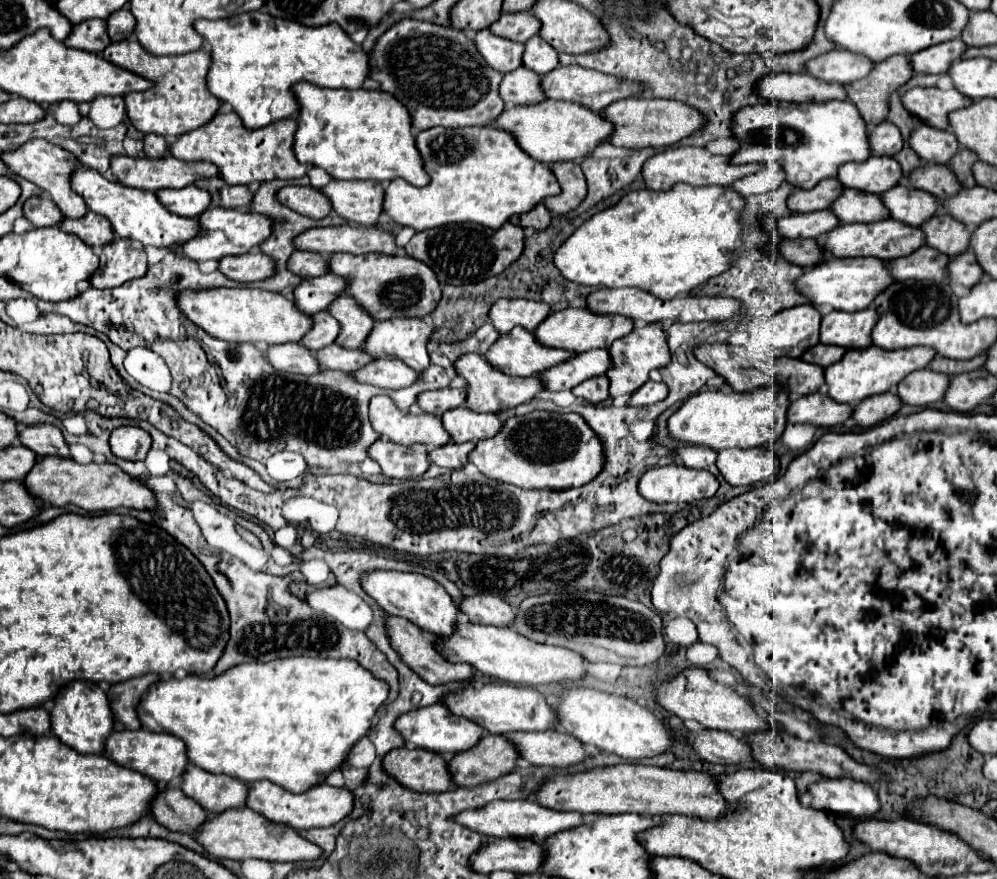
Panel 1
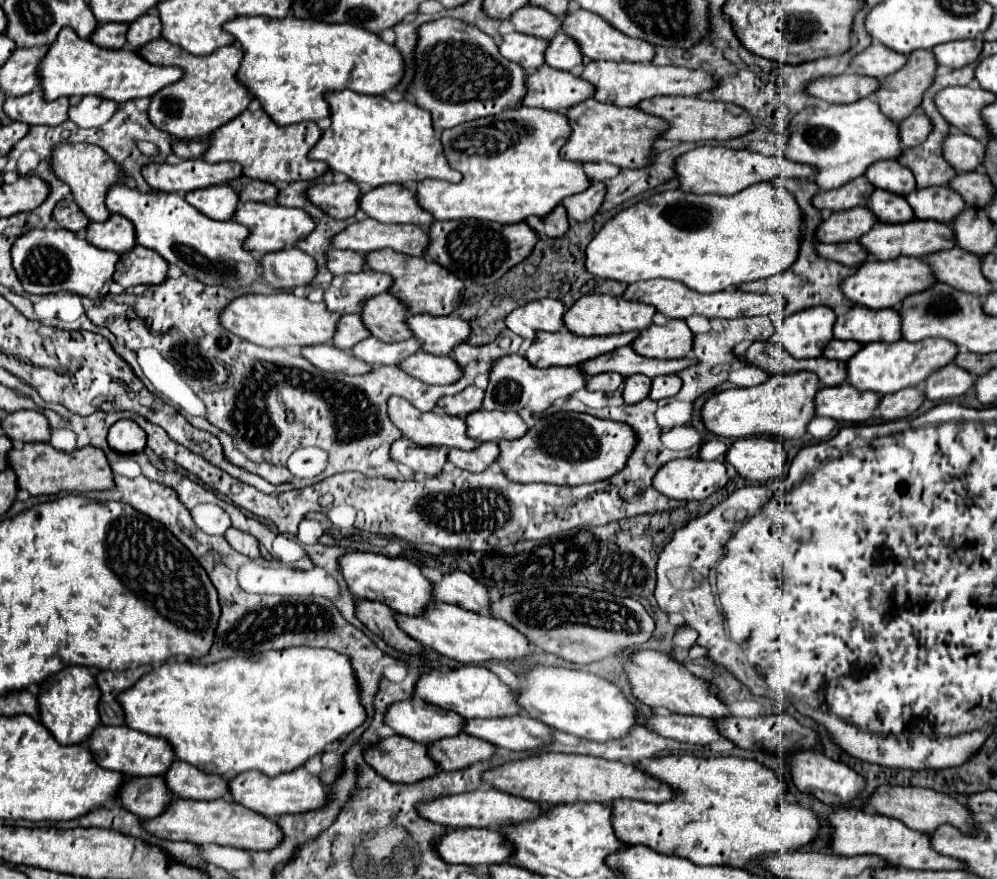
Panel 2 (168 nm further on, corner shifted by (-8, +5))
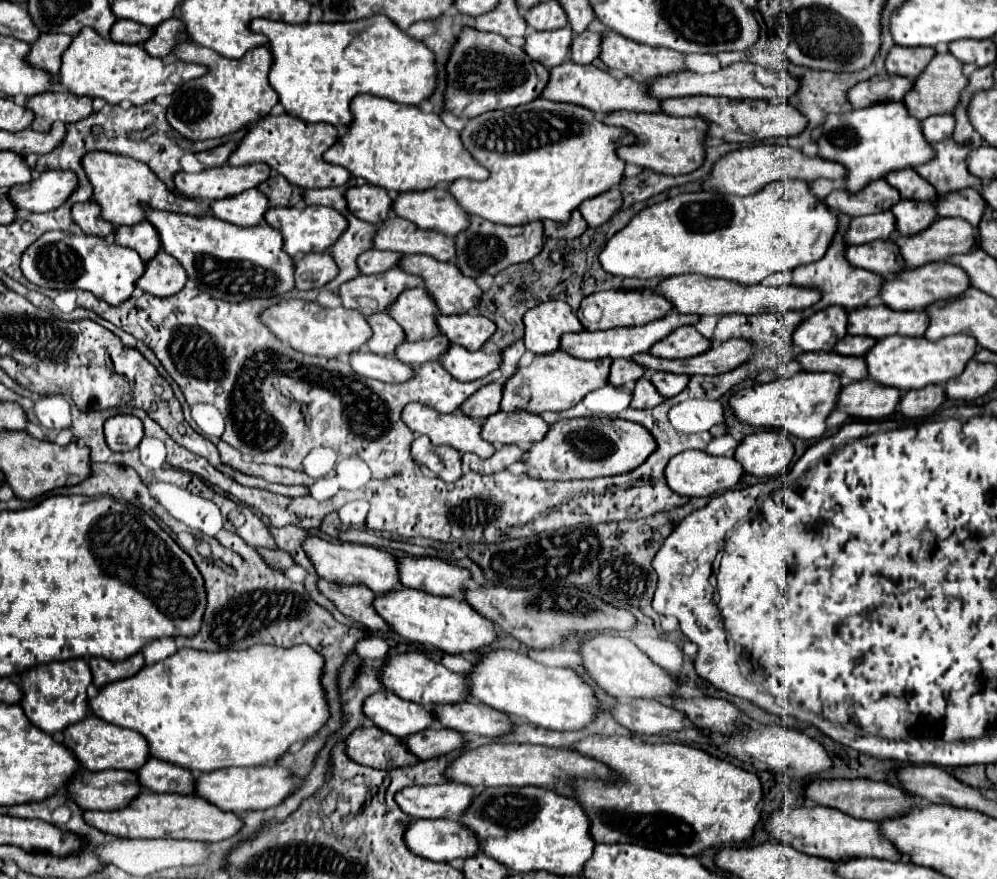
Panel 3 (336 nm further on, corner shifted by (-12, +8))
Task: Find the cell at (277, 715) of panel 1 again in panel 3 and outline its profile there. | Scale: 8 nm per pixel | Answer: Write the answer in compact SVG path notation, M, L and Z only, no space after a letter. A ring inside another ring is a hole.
M306 644L292 648L252 646L238 652L198 652L184 648L162 662L144 666L132 678L104 686L90 700L90 708L106 722L138 730L148 740L152 756L198 774L230 766L276 764L294 742L310 740L330 718L330 706L322 686L324 662L324 656Z

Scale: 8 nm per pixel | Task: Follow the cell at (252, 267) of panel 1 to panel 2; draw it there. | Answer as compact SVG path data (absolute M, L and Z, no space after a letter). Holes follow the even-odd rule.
M298 247L262 257L262 277L278 289L310 285L316 275L316 261Z

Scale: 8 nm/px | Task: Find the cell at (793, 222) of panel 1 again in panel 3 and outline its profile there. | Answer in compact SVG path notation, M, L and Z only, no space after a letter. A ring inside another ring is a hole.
M890 210L868 214L868 216L858 216L858 218L852 218L844 234L844 242L866 244L872 240L888 240L894 230L896 230L896 218Z

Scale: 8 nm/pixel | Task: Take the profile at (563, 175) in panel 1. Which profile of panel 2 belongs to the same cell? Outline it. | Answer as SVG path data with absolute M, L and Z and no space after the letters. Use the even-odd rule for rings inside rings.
M594 181L588 191L582 191L580 195L564 199L564 207L568 209L568 217L574 221L588 221L594 217L604 201L606 185L600 181Z

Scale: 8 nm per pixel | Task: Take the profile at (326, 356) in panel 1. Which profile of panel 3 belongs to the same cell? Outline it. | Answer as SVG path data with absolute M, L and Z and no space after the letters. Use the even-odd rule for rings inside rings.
M438 334L430 340L404 342L404 344L400 344L400 348L396 348L394 358L398 358L404 364L410 364L410 366L424 364L428 360L436 360L448 348L448 344L450 344L450 340L442 334Z

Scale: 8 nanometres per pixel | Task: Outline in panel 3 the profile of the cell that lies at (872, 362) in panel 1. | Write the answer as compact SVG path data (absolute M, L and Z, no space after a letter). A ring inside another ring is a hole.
M888 336L888 340L878 340L866 354L868 376L882 386L894 386L900 392L924 388L928 384L944 384L958 376L966 362L976 352L976 340L972 336L946 336L942 340L930 342L926 338L904 338Z

